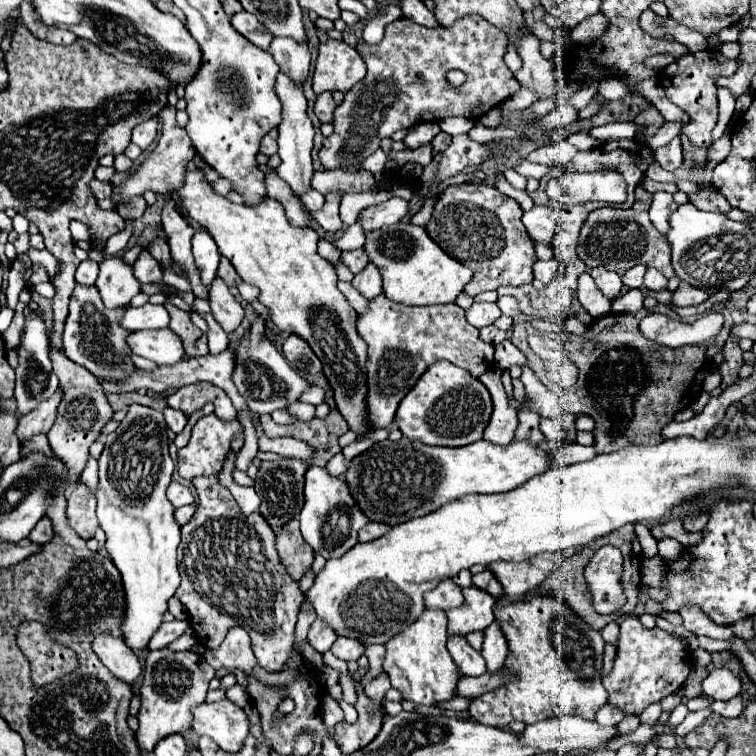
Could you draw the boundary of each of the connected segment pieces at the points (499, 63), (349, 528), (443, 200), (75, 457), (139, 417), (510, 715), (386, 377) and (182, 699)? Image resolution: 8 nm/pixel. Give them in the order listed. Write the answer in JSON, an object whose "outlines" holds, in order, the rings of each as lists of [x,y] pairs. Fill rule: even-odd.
{"outlines":[[[[470,16],[470,18],[460,18],[460,22],[454,22],[454,26],[436,26],[436,28],[426,28],[410,18],[400,18],[392,24],[386,26],[384,38],[378,44],[366,44],[362,38],[356,42],[356,50],[360,52],[362,60],[368,66],[366,78],[362,82],[356,82],[344,96],[344,102],[336,106],[334,110],[334,132],[324,138],[324,146],[318,152],[322,164],[328,170],[334,168],[344,168],[344,170],[354,170],[358,172],[356,164],[370,156],[376,148],[380,148],[380,140],[388,138],[392,132],[410,128],[416,122],[436,122],[444,120],[448,116],[464,116],[478,120],[484,116],[490,108],[502,104],[514,92],[520,90],[518,80],[514,74],[508,70],[504,62],[508,46],[508,34],[502,34],[502,30],[490,26],[484,18]],[[458,68],[466,74],[466,82],[462,86],[452,86],[446,78],[446,72]]],[[[312,466],[306,472],[306,488],[304,488],[304,508],[300,512],[300,532],[302,538],[314,548],[316,554],[326,560],[344,556],[352,546],[358,544],[358,530],[368,524],[368,518],[360,512],[354,498],[350,496],[342,478],[332,478],[328,470]]],[[[460,184],[448,186],[440,194],[426,232],[446,254],[458,262],[468,262],[474,278],[466,284],[464,292],[476,296],[486,290],[496,290],[498,286],[522,286],[534,280],[532,266],[536,254],[520,218],[522,208],[494,186]]],[[[54,348],[50,350],[50,358],[52,358],[52,364],[54,364],[54,374],[60,378],[64,398],[58,406],[56,422],[48,432],[48,440],[50,440],[52,454],[66,466],[68,484],[76,486],[78,478],[80,478],[80,474],[82,474],[82,470],[86,468],[86,462],[88,462],[88,448],[100,436],[104,424],[112,420],[114,410],[110,408],[108,400],[104,396],[104,390],[98,384],[98,378],[94,374],[90,374],[80,364],[74,364],[64,352],[58,352]]],[[[132,404],[118,430],[108,434],[98,464],[100,486],[96,492],[96,516],[106,534],[104,548],[122,574],[122,588],[126,594],[122,638],[132,650],[146,650],[162,624],[168,600],[180,584],[176,560],[180,526],[174,520],[174,506],[166,498],[174,462],[168,454],[166,422],[162,412]]],[[[538,594],[538,598],[526,602],[496,602],[494,616],[508,642],[504,670],[512,678],[498,690],[474,698],[468,708],[470,716],[480,724],[496,728],[504,728],[512,720],[532,724],[552,718],[556,712],[594,720],[596,710],[608,702],[608,692],[602,686],[602,634],[586,626],[586,622],[582,622],[562,598],[554,598],[554,594]]],[[[384,294],[372,298],[368,302],[366,314],[360,314],[356,320],[358,334],[368,344],[368,412],[374,428],[388,426],[394,420],[396,408],[400,400],[412,390],[424,370],[428,370],[438,360],[448,360],[464,370],[468,370],[474,378],[488,372],[494,362],[494,346],[480,340],[478,330],[470,326],[464,318],[464,310],[458,304],[444,306],[402,306],[388,300]]],[[[168,648],[152,650],[146,656],[144,682],[140,686],[140,728],[136,732],[142,750],[154,750],[156,742],[168,734],[184,732],[192,724],[192,708],[206,700],[208,682],[214,678],[214,668],[194,652],[174,652]]]]}

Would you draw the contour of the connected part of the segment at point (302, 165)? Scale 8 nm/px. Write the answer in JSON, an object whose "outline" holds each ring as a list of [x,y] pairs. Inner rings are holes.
{"outline":[[[278,72],[276,76],[276,94],[278,100],[282,102],[282,122],[278,124],[278,154],[282,158],[282,164],[278,166],[278,176],[288,182],[288,186],[296,192],[302,194],[310,190],[310,178],[312,178],[312,138],[314,138],[314,128],[312,122],[306,114],[306,98],[302,94],[302,86],[296,84],[288,74]]]}

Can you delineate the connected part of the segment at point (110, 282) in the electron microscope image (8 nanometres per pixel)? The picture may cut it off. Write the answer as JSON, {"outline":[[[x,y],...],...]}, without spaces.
{"outline":[[[112,256],[100,262],[100,274],[94,282],[106,308],[128,306],[140,292],[140,282],[132,274],[132,266],[120,256]]]}

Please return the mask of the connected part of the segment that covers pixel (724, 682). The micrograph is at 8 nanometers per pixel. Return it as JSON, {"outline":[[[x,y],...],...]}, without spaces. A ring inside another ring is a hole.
{"outline":[[[716,668],[708,674],[708,678],[702,682],[704,694],[712,700],[732,700],[742,694],[740,680],[728,670],[728,668]]]}

